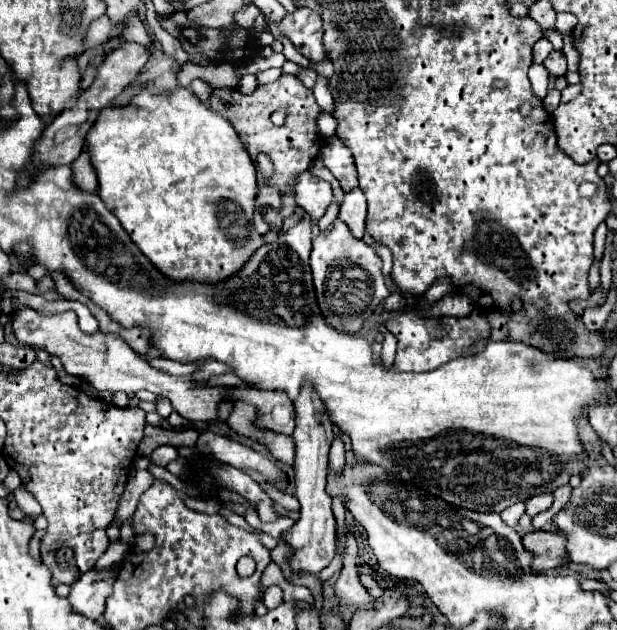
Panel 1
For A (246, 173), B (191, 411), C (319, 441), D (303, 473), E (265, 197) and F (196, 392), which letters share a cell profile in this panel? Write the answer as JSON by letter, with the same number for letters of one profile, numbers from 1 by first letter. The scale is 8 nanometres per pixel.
{"A":1,"B":2,"C":3,"D":3,"E":4,"F":2}

